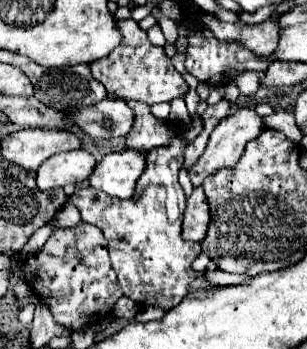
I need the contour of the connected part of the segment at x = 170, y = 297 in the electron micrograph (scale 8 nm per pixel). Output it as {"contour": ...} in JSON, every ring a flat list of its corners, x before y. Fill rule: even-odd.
{"contour":[[179,134,175,138,171,138,169,146,151,150,147,170,137,181,140,196,135,196,131,200,109,197,103,192,95,191,91,186,75,190,75,194,71,198,71,202,77,206,77,210,81,214,81,220,103,230,108,241,111,265,113,270,117,272,123,294,129,296,139,306,159,306,163,310,169,310,169,308,177,306,189,292,201,292,201,290,209,292,209,290,219,288,219,284,211,284,205,280,205,272,195,272,191,268,191,262,197,258,197,252,201,250,199,244,185,242,181,238,186,196,183,188,179,186,177,172,183,166,183,154,185,154,185,142]]}

